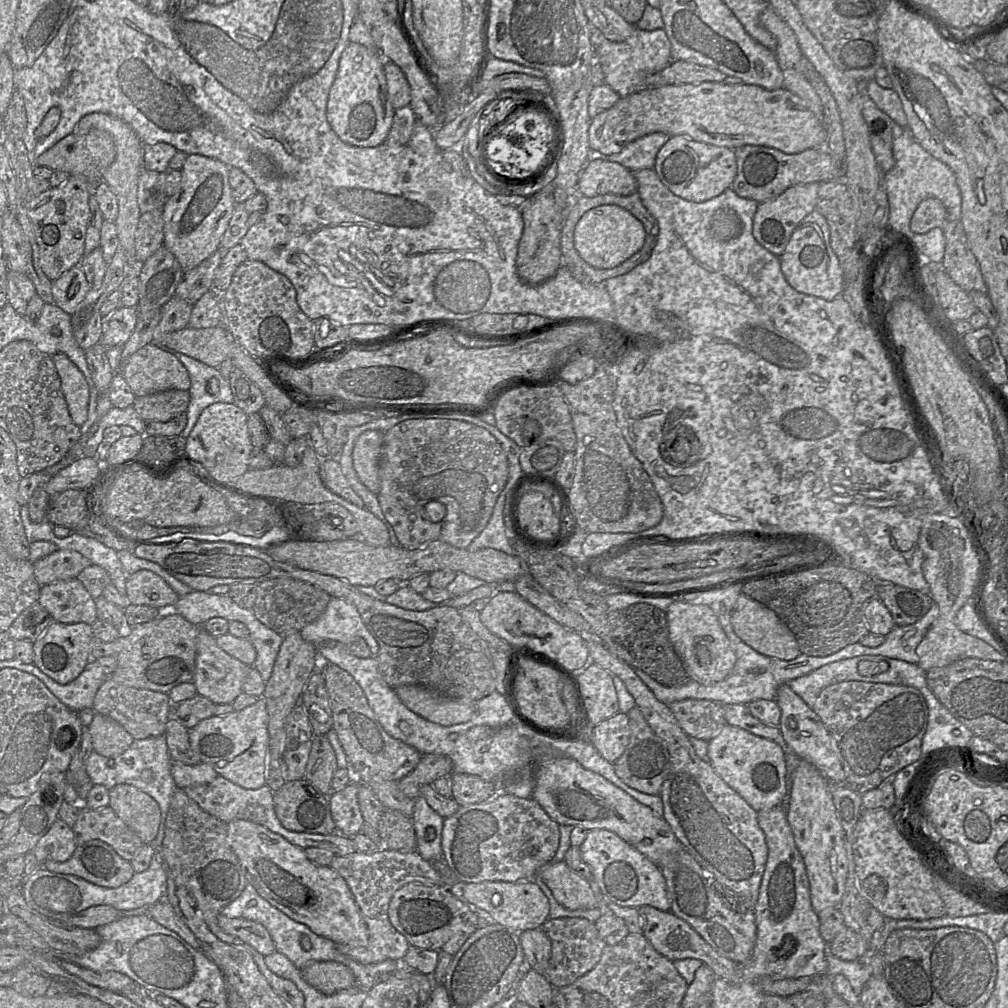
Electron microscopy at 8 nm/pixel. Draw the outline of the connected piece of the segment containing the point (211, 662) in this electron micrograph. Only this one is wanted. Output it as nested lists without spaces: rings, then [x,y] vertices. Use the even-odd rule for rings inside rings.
[[[199,627],[196,638],[195,673],[192,682],[197,694],[208,698],[214,704],[232,704],[243,692],[242,685],[251,667],[238,659],[230,656],[216,643],[216,638]]]

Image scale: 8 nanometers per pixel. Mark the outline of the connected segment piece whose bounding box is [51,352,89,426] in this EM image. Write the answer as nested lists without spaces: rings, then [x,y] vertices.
[[[64,353],[52,357],[61,381],[61,390],[68,406],[69,415],[77,426],[87,419],[89,387],[83,373]]]

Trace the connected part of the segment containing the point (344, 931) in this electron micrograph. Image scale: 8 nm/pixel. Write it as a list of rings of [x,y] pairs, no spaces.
[[[236,819],[228,822],[227,841],[237,856],[248,883],[262,898],[289,918],[305,924],[316,935],[330,939],[336,944],[367,938],[367,926],[354,896],[345,880],[334,869],[316,865],[306,857],[304,849],[253,821]]]

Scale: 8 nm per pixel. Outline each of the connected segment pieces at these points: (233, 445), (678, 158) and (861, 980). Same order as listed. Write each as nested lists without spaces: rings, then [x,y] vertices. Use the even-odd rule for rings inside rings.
[[[216,402],[209,405],[200,413],[186,438],[184,453],[199,461],[214,479],[251,494],[272,498],[279,502],[294,502],[302,506],[324,502],[338,504],[354,517],[359,526],[359,538],[364,542],[375,547],[390,545],[388,531],[377,517],[366,508],[355,506],[325,487],[319,473],[322,459],[316,455],[309,436],[308,446],[298,466],[289,467],[280,464],[267,469],[249,469],[248,460],[253,445],[248,432],[247,418],[248,415],[234,403]]]
[[[677,136],[669,138],[659,149],[652,169],[661,183],[675,196],[691,202],[704,202],[731,187],[737,165],[732,149]]]
[[[826,947],[825,958],[827,961],[827,974],[831,977],[842,974],[850,982],[854,992],[859,996],[863,986],[872,975],[868,961],[860,959],[845,961],[834,956]]]

